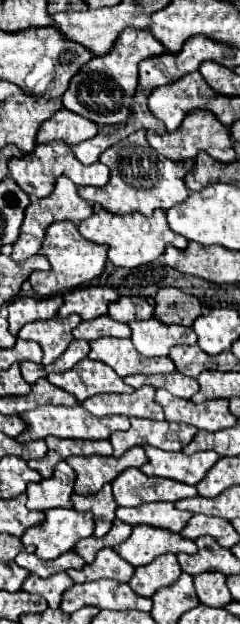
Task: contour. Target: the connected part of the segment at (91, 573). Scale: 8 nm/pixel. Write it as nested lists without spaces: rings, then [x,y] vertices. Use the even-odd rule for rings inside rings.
[[[105,548],[101,550],[101,554],[97,554],[97,560],[93,564],[87,564],[81,570],[67,570],[67,574],[77,582],[93,582],[99,578],[113,578],[119,582],[129,582],[133,576],[133,566],[123,560],[115,550]],[[123,574],[131,574],[131,576],[123,576]],[[83,578],[83,580],[81,580]]]

